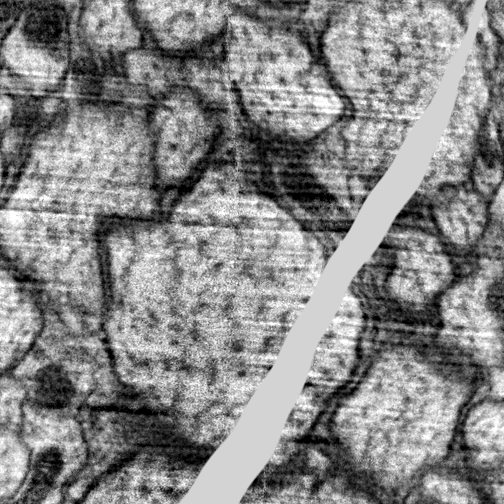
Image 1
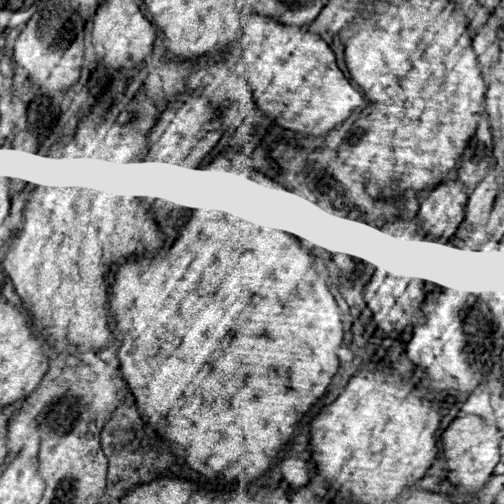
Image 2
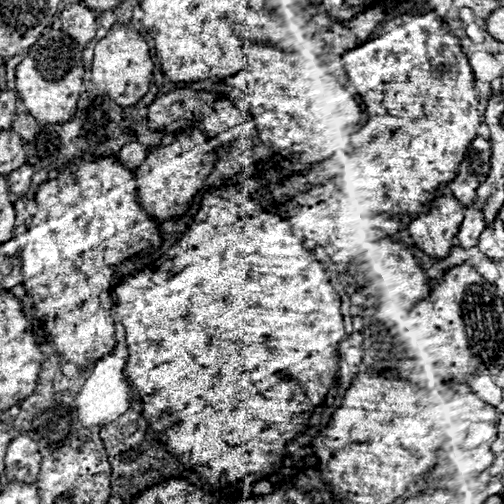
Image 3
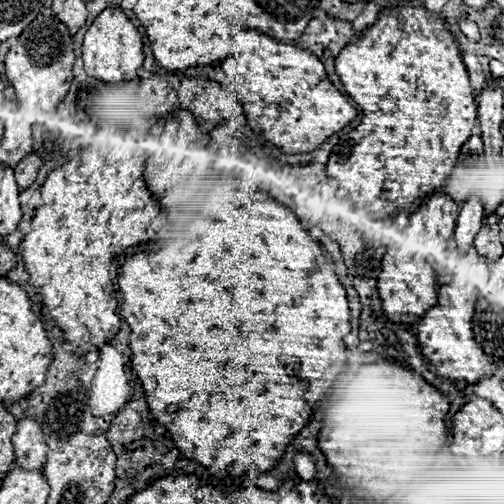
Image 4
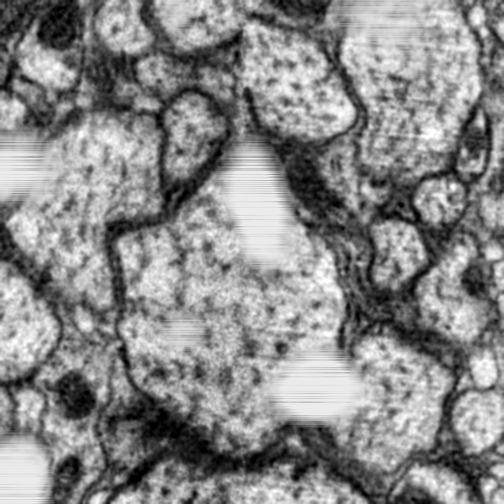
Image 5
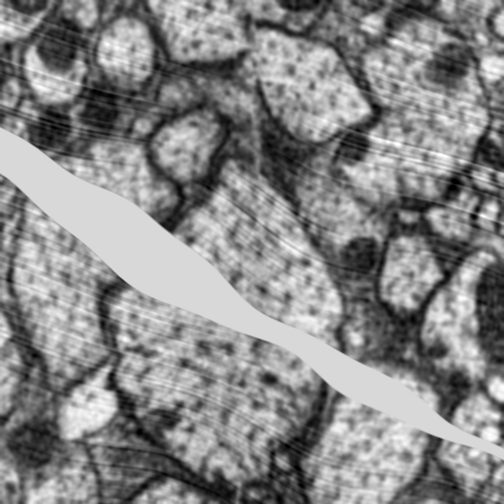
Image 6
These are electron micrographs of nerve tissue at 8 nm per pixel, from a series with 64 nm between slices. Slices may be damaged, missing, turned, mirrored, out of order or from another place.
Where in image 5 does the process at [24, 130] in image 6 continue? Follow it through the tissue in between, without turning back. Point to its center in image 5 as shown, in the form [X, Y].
[12, 109]

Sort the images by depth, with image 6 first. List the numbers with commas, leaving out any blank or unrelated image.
6, 3, 4, 2, 1, 5

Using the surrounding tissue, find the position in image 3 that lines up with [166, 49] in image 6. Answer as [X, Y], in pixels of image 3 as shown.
[160, 68]

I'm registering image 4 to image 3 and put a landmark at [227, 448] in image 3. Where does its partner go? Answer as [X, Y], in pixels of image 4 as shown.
[232, 444]

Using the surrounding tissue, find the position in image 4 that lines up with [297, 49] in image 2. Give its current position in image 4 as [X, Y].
[287, 61]

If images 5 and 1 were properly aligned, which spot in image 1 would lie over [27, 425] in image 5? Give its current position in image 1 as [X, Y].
[8, 414]

